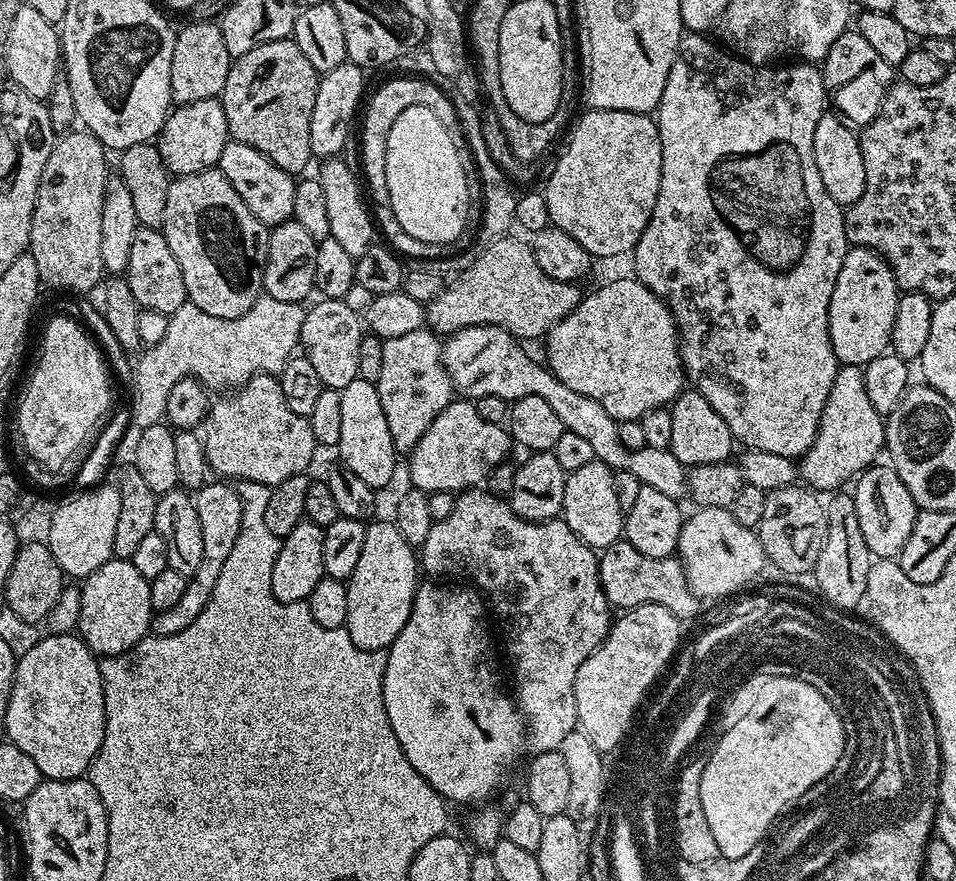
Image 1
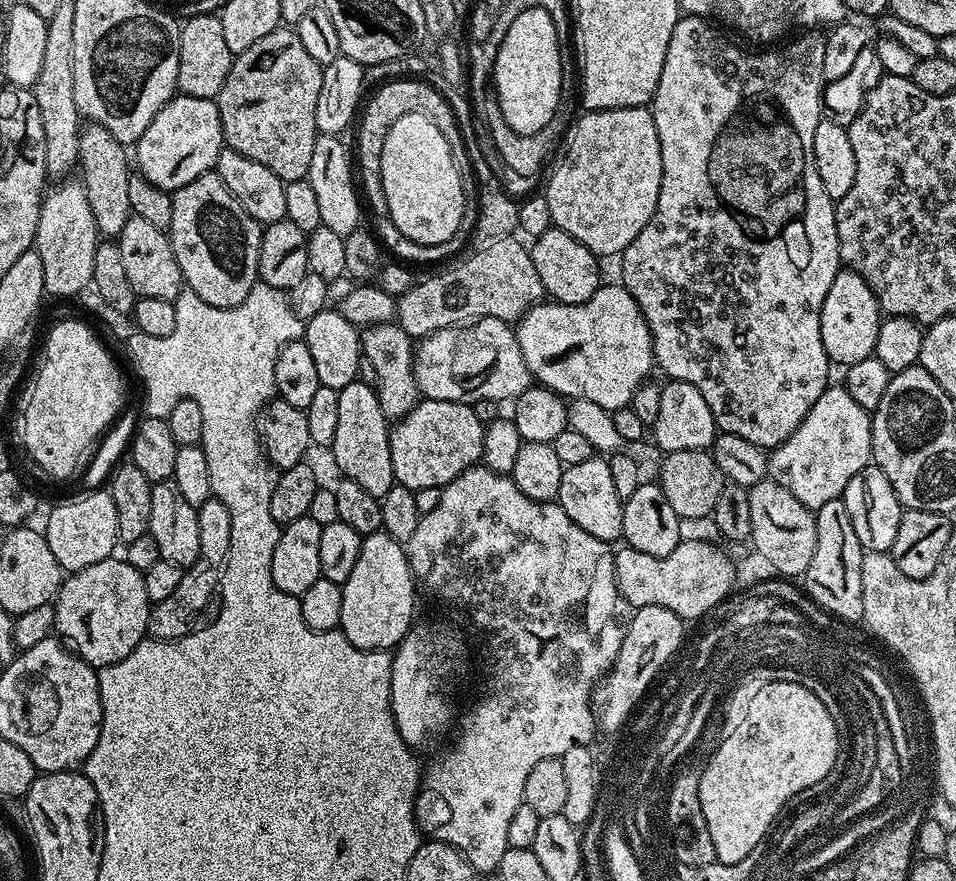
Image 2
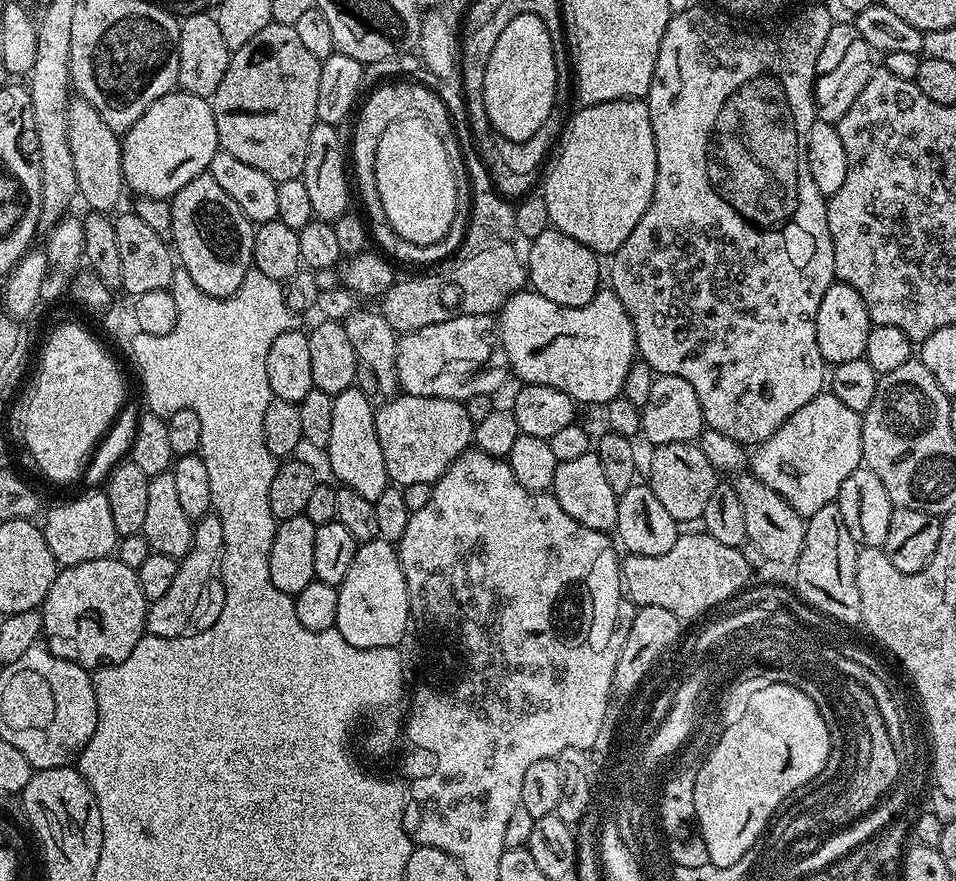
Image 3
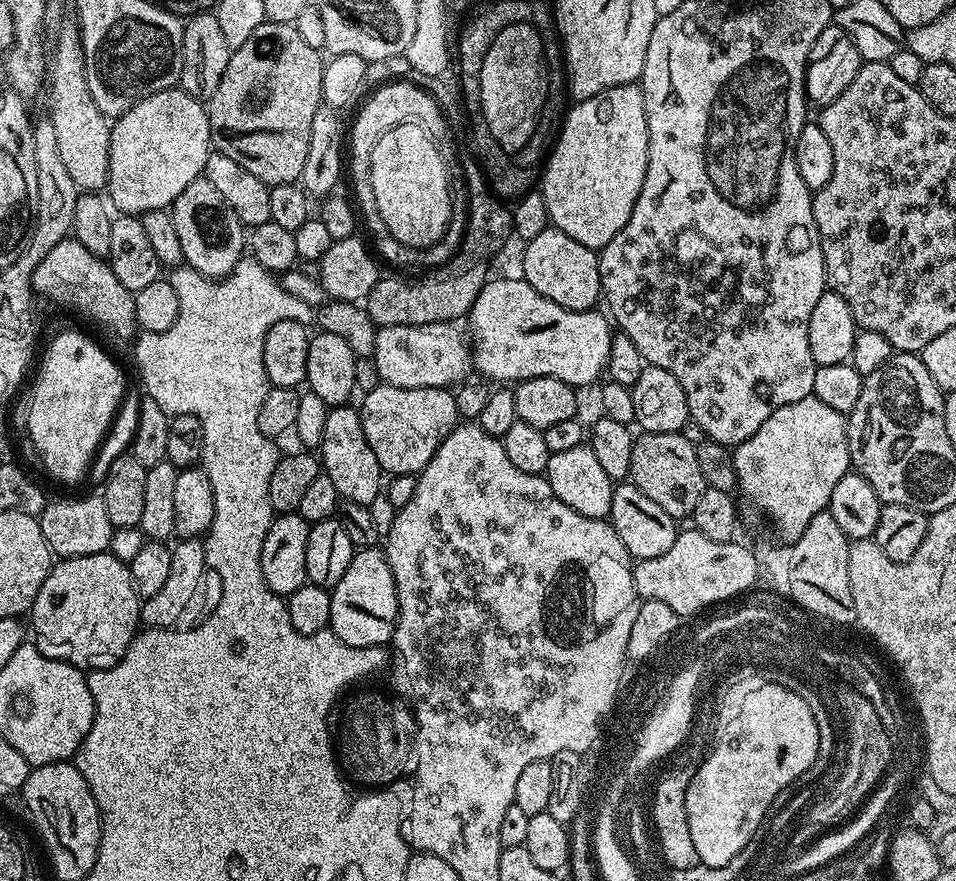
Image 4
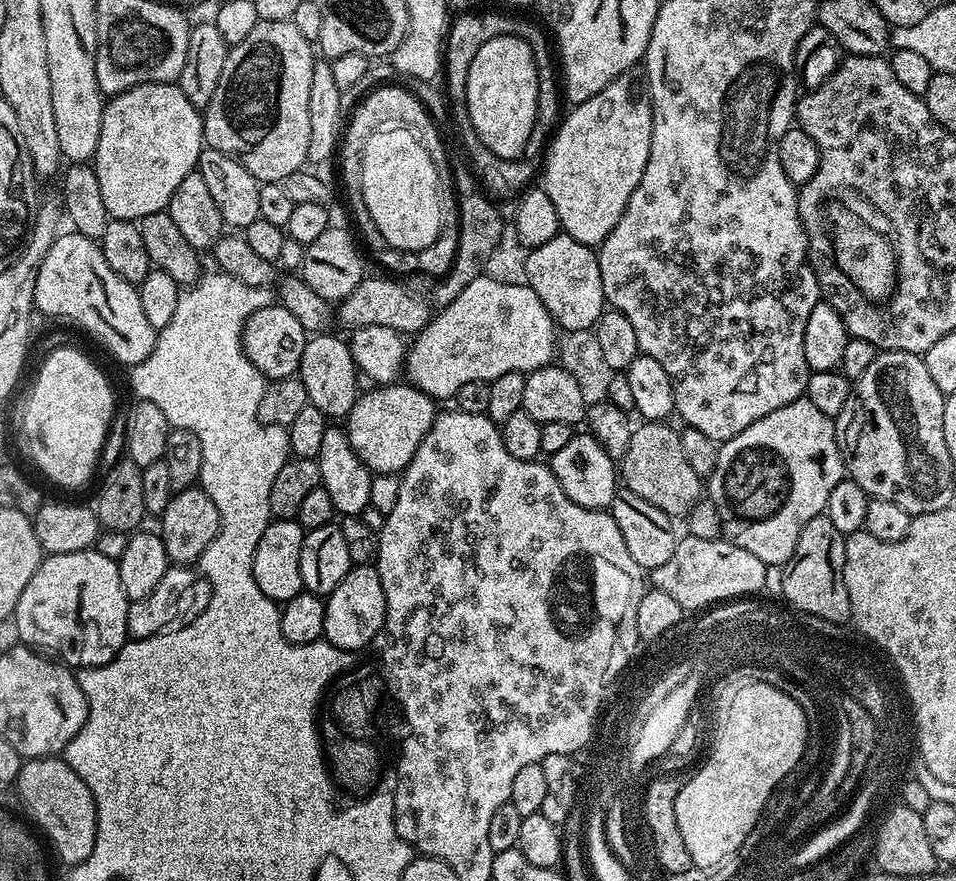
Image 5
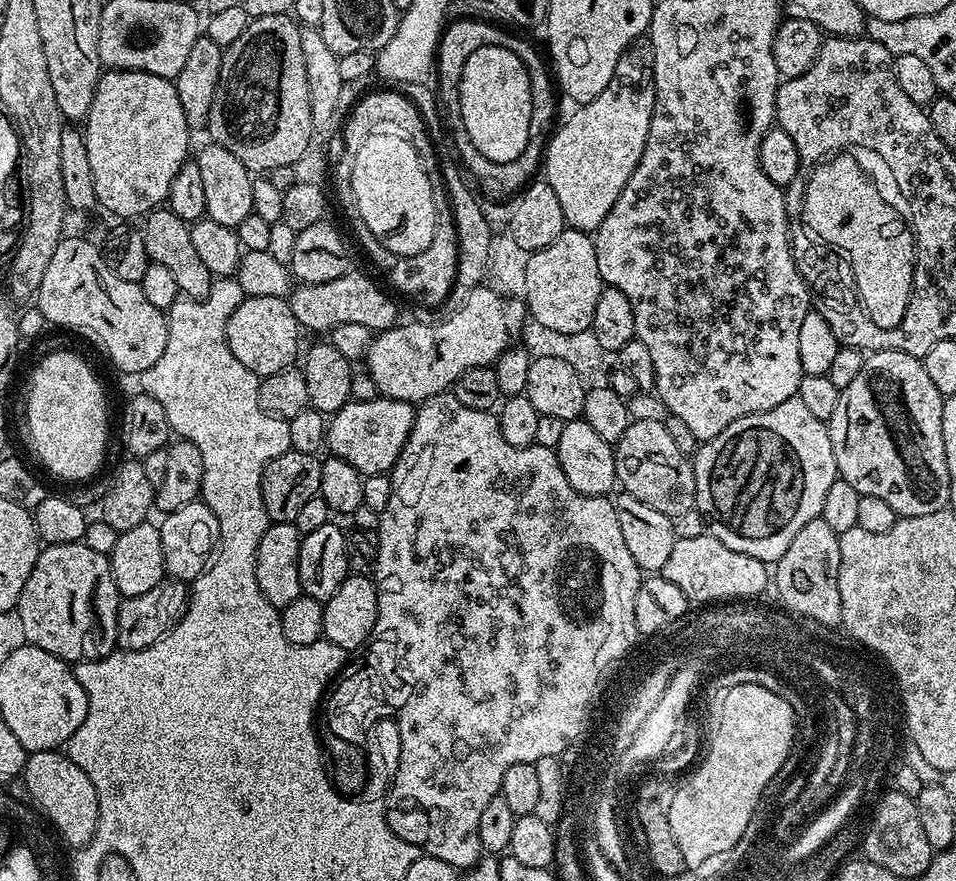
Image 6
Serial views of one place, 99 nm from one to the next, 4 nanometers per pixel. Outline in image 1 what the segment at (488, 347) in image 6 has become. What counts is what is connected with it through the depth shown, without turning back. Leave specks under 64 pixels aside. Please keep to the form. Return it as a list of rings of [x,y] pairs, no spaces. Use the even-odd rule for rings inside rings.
[[[612,280],[581,299],[578,307],[546,337],[547,367],[570,390],[594,398],[618,422],[641,420],[650,410],[671,405],[685,391],[676,320],[641,280]]]

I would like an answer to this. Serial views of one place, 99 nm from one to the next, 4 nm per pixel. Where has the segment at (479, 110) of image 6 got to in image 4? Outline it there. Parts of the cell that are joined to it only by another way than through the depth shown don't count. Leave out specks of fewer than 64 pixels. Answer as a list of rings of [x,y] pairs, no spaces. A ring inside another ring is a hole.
[[[529,24],[506,26],[486,50],[486,58],[480,67],[480,113],[484,116],[490,134],[498,142],[498,146],[502,146],[504,152],[509,154],[520,152],[530,141],[544,111],[545,99],[546,65],[544,44],[540,36]]]

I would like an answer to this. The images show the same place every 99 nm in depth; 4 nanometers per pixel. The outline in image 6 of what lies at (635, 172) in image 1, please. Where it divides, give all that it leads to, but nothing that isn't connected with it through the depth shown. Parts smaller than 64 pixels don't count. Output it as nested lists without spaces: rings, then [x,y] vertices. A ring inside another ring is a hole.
[[[642,35],[618,58],[618,66],[614,66],[614,78],[588,104],[581,104],[576,113],[557,127],[547,141],[543,154],[542,176],[550,186],[554,186],[554,194],[558,202],[562,202],[562,214],[567,227],[577,228],[579,232],[595,233],[597,226],[610,214],[610,206],[618,202],[618,194],[626,186],[630,174],[634,174],[634,166],[642,158],[642,150],[646,146],[646,134],[650,130],[650,118],[656,101],[654,82],[654,50],[649,37]]]

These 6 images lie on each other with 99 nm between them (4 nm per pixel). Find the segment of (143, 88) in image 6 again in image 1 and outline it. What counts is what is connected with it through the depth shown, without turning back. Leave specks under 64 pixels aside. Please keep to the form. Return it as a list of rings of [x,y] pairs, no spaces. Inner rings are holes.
[[[219,99],[203,100],[193,104],[181,104],[169,111],[158,137],[158,147],[169,173],[178,177],[217,167],[229,139],[226,110]]]

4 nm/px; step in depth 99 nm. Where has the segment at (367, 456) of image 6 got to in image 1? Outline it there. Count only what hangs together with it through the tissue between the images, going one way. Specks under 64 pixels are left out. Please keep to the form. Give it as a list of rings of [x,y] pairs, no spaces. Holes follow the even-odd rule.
[[[453,399],[446,410],[442,410],[442,414],[434,418],[426,434],[422,434],[407,457],[411,487],[420,488],[426,493],[453,494],[475,489],[480,479],[483,481],[489,473],[509,459],[508,451],[511,448],[514,448],[514,441],[504,424],[478,418],[478,410],[471,399]]]

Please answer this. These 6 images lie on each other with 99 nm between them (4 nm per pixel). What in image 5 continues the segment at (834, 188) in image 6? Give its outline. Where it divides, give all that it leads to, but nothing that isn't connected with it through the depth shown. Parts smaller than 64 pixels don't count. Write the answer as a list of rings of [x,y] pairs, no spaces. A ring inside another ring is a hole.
[[[840,208],[830,216],[830,235],[834,241],[834,259],[848,275],[850,282],[863,296],[873,302],[884,302],[896,291],[896,249],[887,235],[875,232],[868,224],[846,209]]]

